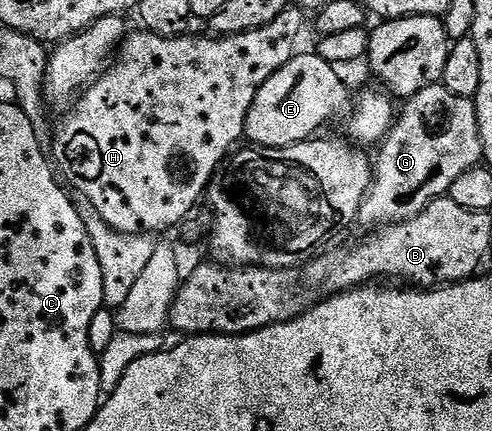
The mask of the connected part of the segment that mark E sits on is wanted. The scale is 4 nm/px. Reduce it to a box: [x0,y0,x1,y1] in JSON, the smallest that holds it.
[245,53,347,146]

